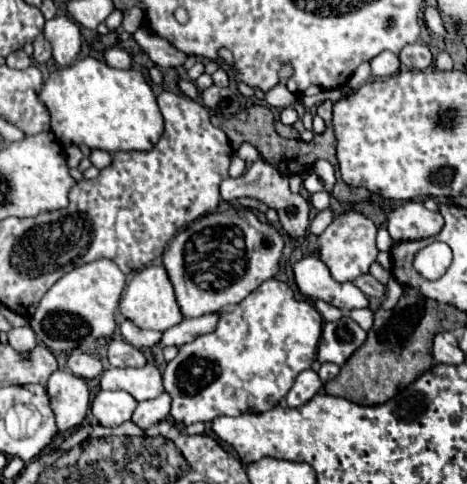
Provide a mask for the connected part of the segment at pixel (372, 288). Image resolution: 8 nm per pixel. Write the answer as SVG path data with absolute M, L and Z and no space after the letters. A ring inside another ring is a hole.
M370 273L356 277L356 279L354 279L354 285L356 285L364 295L368 295L368 297L376 297L376 299L382 299L382 297L384 297L384 289L386 289L386 287L384 287L380 281L376 281Z

